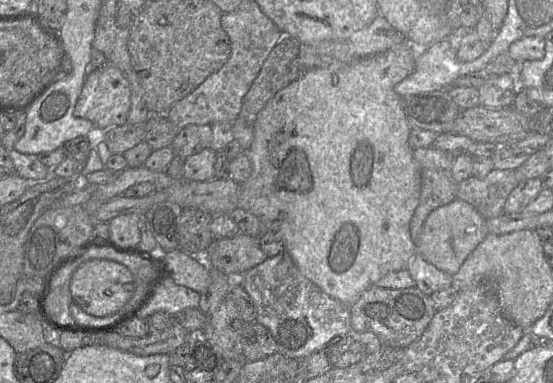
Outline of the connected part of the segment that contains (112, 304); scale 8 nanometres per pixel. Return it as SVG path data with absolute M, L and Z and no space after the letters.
M93 259L81 264L70 281L72 302L87 314L105 317L121 309L134 291L134 278L130 270L120 263L108 259Z

